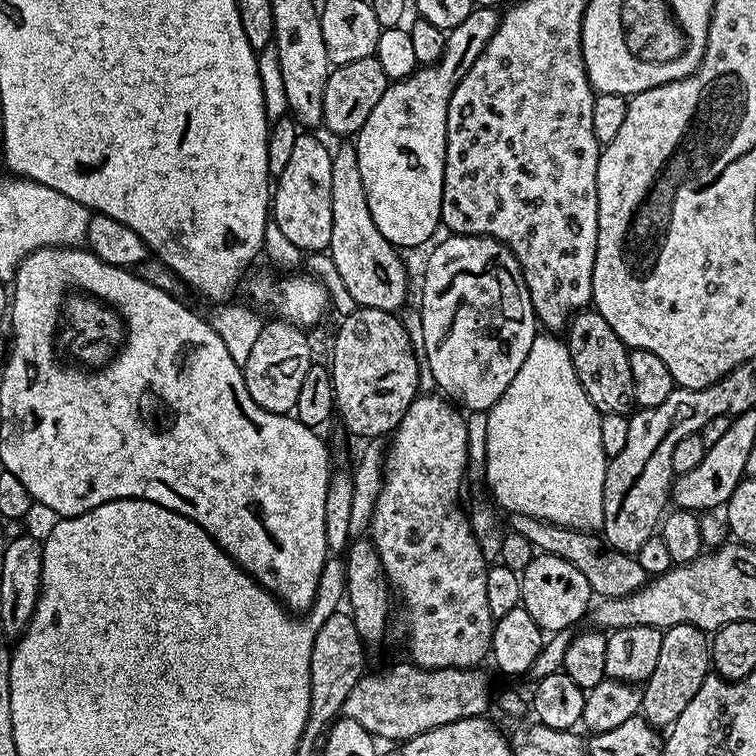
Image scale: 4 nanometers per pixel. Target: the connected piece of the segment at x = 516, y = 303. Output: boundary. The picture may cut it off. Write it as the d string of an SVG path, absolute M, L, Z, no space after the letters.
M452 234L447 238L449 240L442 241L429 254L428 265L424 268L424 289L420 292L420 340L424 343L422 356L426 365L430 367L431 373L434 374L437 389L449 401L455 402L461 409L468 412L487 412L489 408L495 406L498 398L502 398L506 386L510 386L510 382L514 382L514 374L518 374L518 370L522 370L522 362L526 362L526 354L530 354L530 346L538 335L536 311L530 302L530 294L520 269L520 263L516 261L512 251L502 242L498 242L489 236L457 236Z

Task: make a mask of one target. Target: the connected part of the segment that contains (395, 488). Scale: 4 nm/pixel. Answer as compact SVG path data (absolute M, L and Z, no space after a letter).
M420 394L406 410L402 422L391 433L392 445L383 453L383 484L377 496L377 502L373 506L373 514L370 523L370 539L377 550L381 560L381 569L387 577L387 583L391 591L400 595L404 603L404 616L408 619L408 652L411 663L419 668L463 668L472 670L477 667L480 659L489 655L492 646L492 625L494 617L490 614L490 602L486 598L486 574L490 564L484 559L482 550L478 546L476 536L472 532L472 522L467 511L460 509L460 487L466 484L468 470L468 435L466 434L466 419L459 407L453 406L443 395Z

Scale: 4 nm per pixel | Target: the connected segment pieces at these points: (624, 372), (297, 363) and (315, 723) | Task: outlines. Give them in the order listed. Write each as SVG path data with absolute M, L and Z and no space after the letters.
M581 310L568 322L566 343L574 362L574 374L578 374L578 382L582 382L582 390L586 390L586 398L590 398L597 412L628 416L637 407L634 377L630 374L630 349L610 330L610 322L595 310Z
M281 318L274 320L273 324L265 323L264 329L251 348L250 358L243 367L244 381L246 390L250 390L250 398L254 398L254 402L258 402L258 406L262 406L267 412L288 414L296 407L302 382L306 379L306 370L310 370L310 366L314 363L314 356L312 356L312 344L308 341L307 334L309 333L303 327L297 327Z
M338 610L319 628L314 646L311 647L310 710L300 738L301 751L313 755L315 750L321 749L326 731L343 711L347 695L365 673L364 656L366 657L366 650L349 613Z

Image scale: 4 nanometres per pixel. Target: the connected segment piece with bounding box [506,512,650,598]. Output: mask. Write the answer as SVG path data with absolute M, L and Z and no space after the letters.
M517 512L507 517L506 524L515 535L526 538L526 542L530 542L537 553L545 552L558 558L566 558L566 562L570 562L570 566L575 566L585 576L586 582L590 582L597 597L628 596L632 592L637 592L650 579L642 570L642 566L638 566L635 555L614 550L609 544L604 543L595 531L563 528Z

